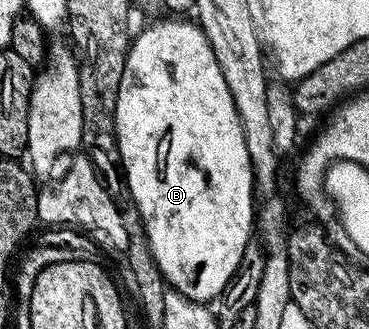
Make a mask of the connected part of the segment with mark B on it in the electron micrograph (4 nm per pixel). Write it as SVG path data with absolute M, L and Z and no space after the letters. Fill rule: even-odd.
M171 19L175 21L159 21L139 34L134 34L127 51L125 71L121 75L121 87L117 91L117 111L115 112L115 134L119 140L119 159L123 167L125 189L135 200L135 209L143 220L143 229L147 232L145 244L151 250L151 257L157 263L164 282L174 292L180 293L191 301L211 303L227 289L227 284L235 277L243 256L247 253L247 244L253 237L253 226L257 221L257 198L255 195L255 176L251 170L249 151L245 147L245 135L241 127L241 119L237 115L237 107L233 103L233 95L229 95L229 83L225 83L225 75L221 75L221 63L217 63L217 55L213 55L213 47L209 47L209 39L203 28L191 19Z

